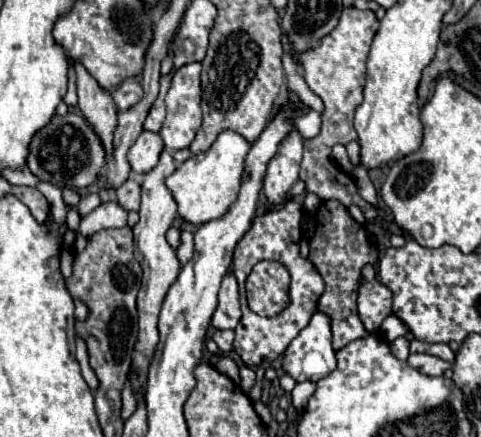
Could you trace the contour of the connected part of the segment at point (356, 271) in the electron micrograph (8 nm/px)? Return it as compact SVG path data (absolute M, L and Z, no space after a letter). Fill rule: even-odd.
M323 201L323 205L317 211L317 231L309 243L311 253L309 259L321 273L325 281L325 291L319 297L319 311L327 313L331 317L331 329L333 329L333 349L339 351L351 341L363 337L367 331L363 325L359 325L359 317L355 311L357 305L357 293L361 285L361 267L365 263L377 261L377 245L369 241L369 233L365 225L359 225L349 211L339 201Z

